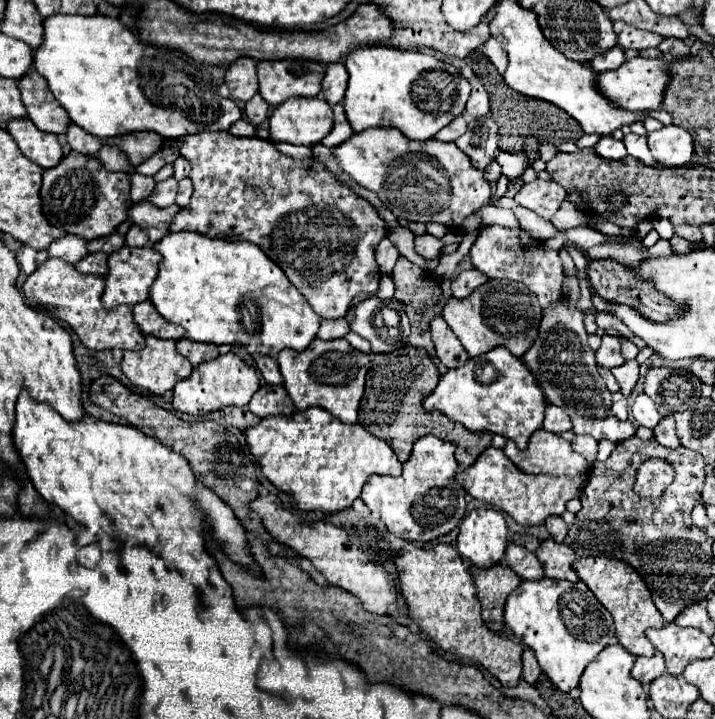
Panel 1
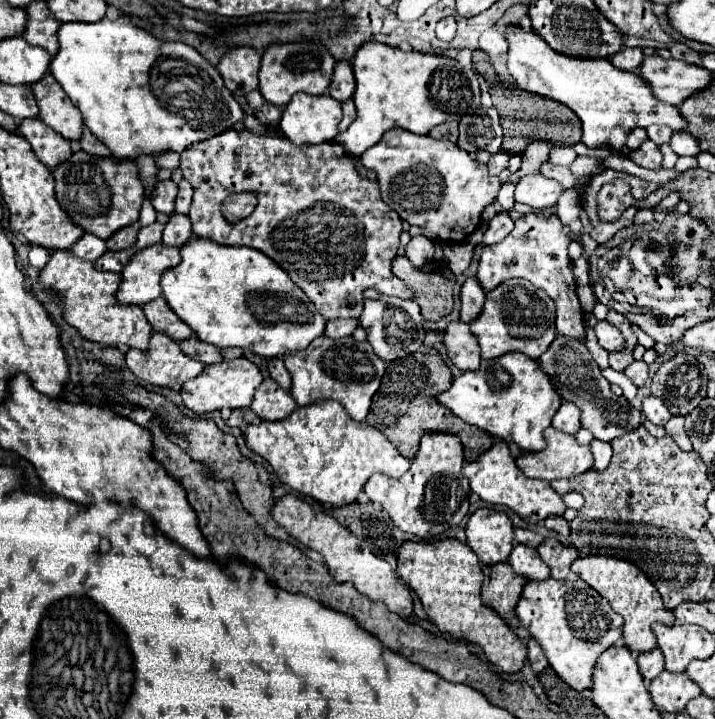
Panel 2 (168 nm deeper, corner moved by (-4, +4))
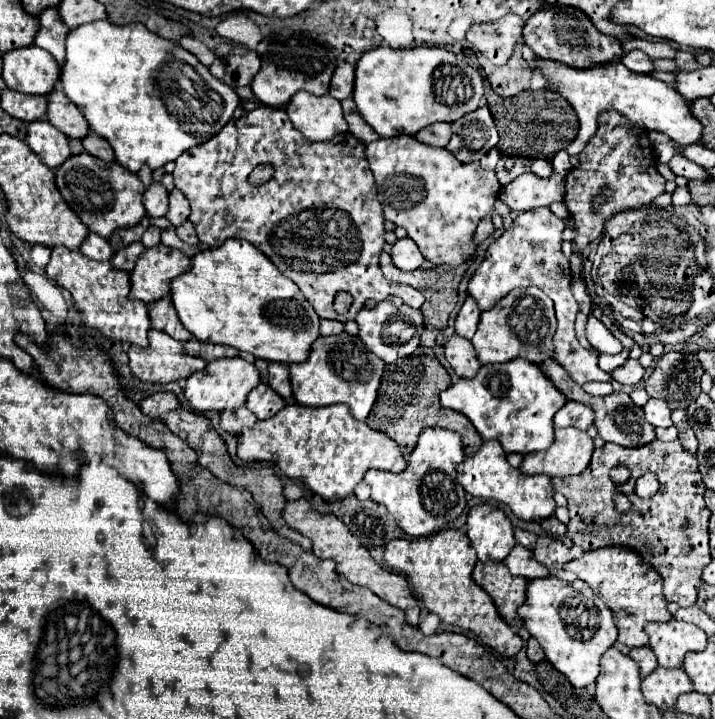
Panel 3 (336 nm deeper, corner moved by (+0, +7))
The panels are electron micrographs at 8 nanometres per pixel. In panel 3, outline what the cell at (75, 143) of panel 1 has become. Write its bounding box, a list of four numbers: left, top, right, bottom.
[83,132,115,162]

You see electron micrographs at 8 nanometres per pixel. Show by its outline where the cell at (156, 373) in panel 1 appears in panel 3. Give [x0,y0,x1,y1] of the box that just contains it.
[129,330,207,382]

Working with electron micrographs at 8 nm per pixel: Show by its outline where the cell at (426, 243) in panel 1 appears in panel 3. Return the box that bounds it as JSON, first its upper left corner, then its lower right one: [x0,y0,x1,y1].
[391,238,423,272]

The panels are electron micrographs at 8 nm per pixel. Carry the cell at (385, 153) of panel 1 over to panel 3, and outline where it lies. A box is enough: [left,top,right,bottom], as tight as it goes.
[367,136,501,266]

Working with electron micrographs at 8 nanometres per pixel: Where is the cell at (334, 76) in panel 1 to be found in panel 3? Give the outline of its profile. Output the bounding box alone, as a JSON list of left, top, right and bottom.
[329,62,355,100]

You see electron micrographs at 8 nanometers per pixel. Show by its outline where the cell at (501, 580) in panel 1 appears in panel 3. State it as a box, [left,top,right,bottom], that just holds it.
[473,562,527,624]

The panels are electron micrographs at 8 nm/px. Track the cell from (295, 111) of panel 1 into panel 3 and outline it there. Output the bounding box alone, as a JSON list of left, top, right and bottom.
[287,92,347,142]

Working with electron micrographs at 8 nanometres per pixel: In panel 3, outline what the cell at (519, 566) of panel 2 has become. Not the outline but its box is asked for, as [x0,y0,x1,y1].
[505,544,549,580]

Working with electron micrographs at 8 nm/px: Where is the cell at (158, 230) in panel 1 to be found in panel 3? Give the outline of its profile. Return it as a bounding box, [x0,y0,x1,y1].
[177,220,199,244]

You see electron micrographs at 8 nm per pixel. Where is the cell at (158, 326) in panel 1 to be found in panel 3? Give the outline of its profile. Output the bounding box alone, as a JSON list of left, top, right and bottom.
[149,296,193,342]

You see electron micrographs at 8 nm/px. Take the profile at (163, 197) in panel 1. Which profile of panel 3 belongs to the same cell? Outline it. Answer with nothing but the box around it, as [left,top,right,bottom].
[145,184,169,218]

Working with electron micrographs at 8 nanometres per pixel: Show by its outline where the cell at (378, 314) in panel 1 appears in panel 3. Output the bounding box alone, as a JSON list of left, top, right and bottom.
[355,302,423,364]

